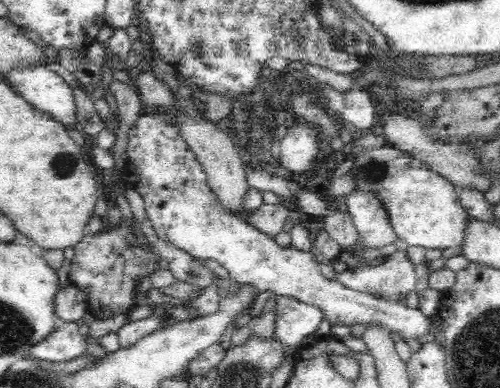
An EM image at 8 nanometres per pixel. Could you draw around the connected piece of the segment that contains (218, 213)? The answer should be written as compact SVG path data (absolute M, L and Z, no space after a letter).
M149 109L134 122L129 130L128 144L124 148L126 164L121 173L125 186L134 189L143 199L147 221L152 225L158 239L172 247L182 250L196 259L214 258L230 273L231 280L240 284L250 284L260 292L270 291L276 295L292 295L301 302L314 305L328 316L331 326L341 322L346 326L354 324L380 324L390 327L395 336L404 340L422 340L432 328L432 318L425 316L419 309L408 308L405 302L394 299L380 301L370 293L345 288L336 280L326 279L319 268L317 254L304 253L294 248L278 246L274 238L246 223L242 218L224 210L221 202L209 187L207 176L196 155L186 143L173 114L165 110Z

